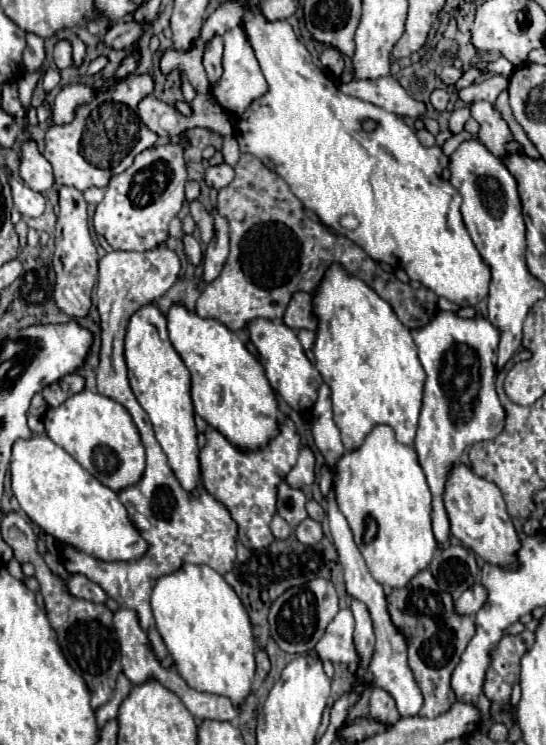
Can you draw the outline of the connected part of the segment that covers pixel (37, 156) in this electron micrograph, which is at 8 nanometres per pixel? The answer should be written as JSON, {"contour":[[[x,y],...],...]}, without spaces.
{"contour":[[[34,140],[20,142],[20,166],[18,166],[20,178],[28,188],[34,192],[46,192],[54,184],[52,166],[50,162],[40,154],[38,144]]]}

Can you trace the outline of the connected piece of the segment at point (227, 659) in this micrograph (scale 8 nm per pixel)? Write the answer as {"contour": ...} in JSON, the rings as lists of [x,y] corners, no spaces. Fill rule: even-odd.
{"contour":[[[184,564],[180,570],[162,576],[156,582],[150,604],[156,620],[156,630],[160,632],[170,656],[174,658],[174,666],[186,684],[198,692],[226,696],[234,706],[240,706],[250,694],[254,680],[254,634],[248,612],[228,582],[210,566]]]}

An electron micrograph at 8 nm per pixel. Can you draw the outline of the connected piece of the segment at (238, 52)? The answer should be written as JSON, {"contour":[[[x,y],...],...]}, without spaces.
{"contour":[[[240,26],[230,28],[222,38],[224,38],[224,56],[222,56],[224,72],[222,72],[218,84],[210,88],[210,94],[222,106],[224,112],[228,112],[232,118],[240,118],[244,114],[244,110],[252,104],[252,100],[260,98],[260,94],[264,94],[264,90],[268,90],[268,84],[264,82],[264,76],[260,74],[260,66],[256,62],[254,50],[248,44],[242,28]]]}

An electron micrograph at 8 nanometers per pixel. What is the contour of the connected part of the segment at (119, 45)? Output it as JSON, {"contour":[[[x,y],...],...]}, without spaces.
{"contour":[[[114,22],[112,28],[106,32],[104,36],[104,46],[106,48],[112,48],[112,50],[126,50],[130,48],[130,44],[134,44],[144,32],[146,32],[148,26],[144,24],[138,24],[138,22]]]}

